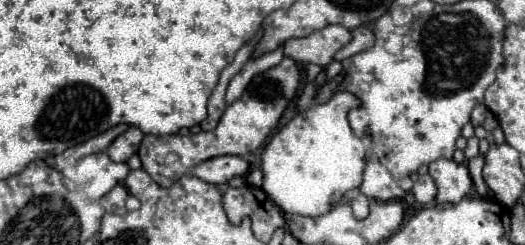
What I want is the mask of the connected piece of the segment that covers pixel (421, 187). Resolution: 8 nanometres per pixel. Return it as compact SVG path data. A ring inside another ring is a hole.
M419 174L419 178L415 180L415 186L413 186L413 196L415 196L415 200L419 202L419 204L423 204L423 206L427 206L427 204L431 204L433 200L435 200L435 196L437 196L437 188L435 188L435 182L431 180L431 176L429 174Z

